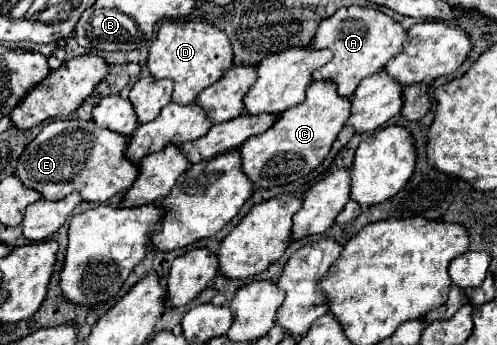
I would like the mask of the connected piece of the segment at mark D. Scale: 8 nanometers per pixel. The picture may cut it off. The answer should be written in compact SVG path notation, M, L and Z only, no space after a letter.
M166 20L158 28L158 36L148 52L148 70L154 78L170 78L174 80L172 102L176 104L192 104L196 96L218 82L232 66L232 44L230 38L208 22L198 20Z

